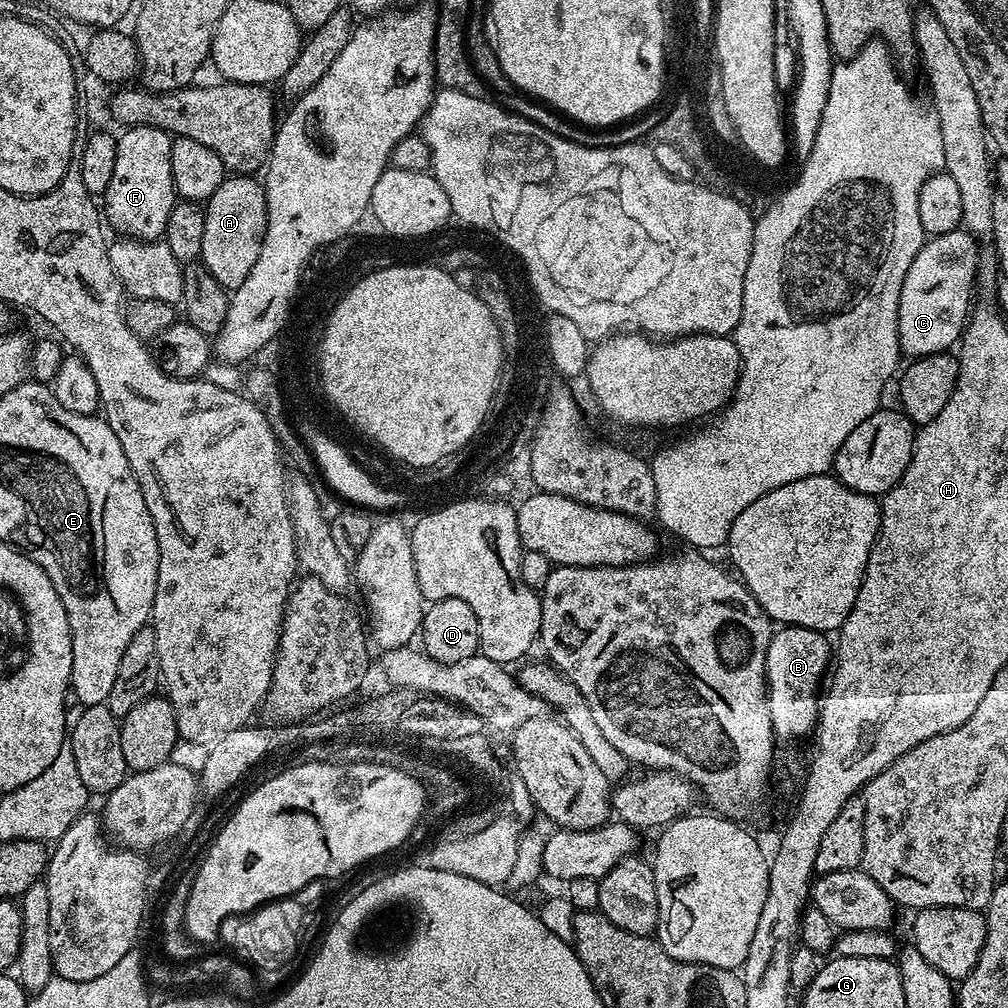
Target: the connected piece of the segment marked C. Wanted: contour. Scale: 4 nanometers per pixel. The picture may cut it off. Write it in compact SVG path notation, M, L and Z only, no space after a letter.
M957 230L954 232L947 232L946 234L942 234L941 236L933 236L931 238L925 239L924 245L922 246L922 250L918 250L918 254L914 258L914 262L910 262L910 270L906 270L906 278L902 282L902 294L898 298L898 338L900 339L900 351L903 353L905 357L908 358L915 358L918 356L929 356L930 354L938 354L939 352L948 352L949 349L959 341L960 337L964 334L964 326L968 322L968 318L970 315L970 309L973 307L974 304L974 295L972 296L972 288L974 292L974 285L976 284L976 267L978 266L978 262L980 261L980 250L981 245L978 243L977 237L973 236L971 232L967 230Z

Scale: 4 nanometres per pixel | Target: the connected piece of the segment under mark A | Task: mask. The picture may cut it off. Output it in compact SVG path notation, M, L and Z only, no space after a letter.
M252 174L225 175L222 186L214 190L203 210L206 231L202 233L199 263L224 289L234 290L246 282L246 274L250 274L254 262L258 262L258 253L262 250L268 221L264 185Z

